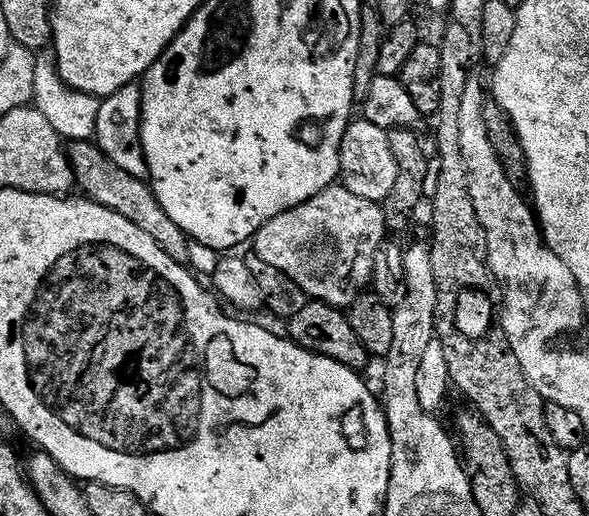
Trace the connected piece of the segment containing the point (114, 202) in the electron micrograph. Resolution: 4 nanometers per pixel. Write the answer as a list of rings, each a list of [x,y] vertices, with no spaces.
[[[88,140],[73,141],[69,145],[68,155],[77,187],[83,188],[86,191],[83,193],[89,199],[116,214],[124,214],[124,218],[140,226],[140,230],[144,230],[144,234],[148,234],[152,242],[156,242],[156,246],[160,246],[160,250],[168,254],[168,258],[172,258],[178,264],[191,263],[191,241],[182,233],[180,226],[176,226],[176,222],[172,222],[172,218],[164,214],[164,206],[160,206],[153,187],[143,177],[128,174],[128,170],[120,170],[120,166],[116,166],[116,162],[112,162],[112,158],[108,158],[108,154],[99,148],[97,143]]]

